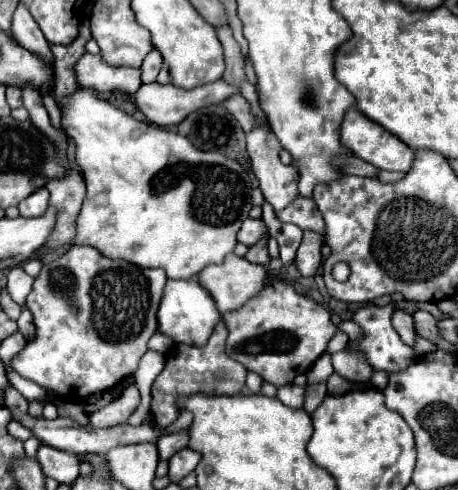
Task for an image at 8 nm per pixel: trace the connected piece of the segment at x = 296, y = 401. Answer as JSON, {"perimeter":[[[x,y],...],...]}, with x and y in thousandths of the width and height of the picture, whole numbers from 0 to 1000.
{"perimeter":[[[627,784],[605,792],[605,812],[627,824],[631,833],[662,833],[662,812],[666,812],[666,792],[648,784]]]}

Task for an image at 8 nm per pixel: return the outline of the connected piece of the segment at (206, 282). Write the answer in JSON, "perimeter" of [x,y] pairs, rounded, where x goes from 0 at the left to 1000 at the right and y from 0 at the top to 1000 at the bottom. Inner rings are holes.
{"perimeter":[[[509,514],[491,522],[483,539],[452,543],[430,563],[430,571],[461,596],[483,641],[526,629],[539,612],[561,604],[579,588],[583,567],[583,547],[548,539]]]}

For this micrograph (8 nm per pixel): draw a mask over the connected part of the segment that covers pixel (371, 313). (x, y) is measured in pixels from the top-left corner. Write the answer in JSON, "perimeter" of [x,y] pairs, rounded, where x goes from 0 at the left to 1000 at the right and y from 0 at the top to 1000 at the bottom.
{"perimeter":[[[801,620],[793,629],[784,629],[771,645],[771,653],[793,669],[797,690],[788,698],[762,698],[762,710],[784,710],[784,718],[793,718],[793,727],[801,727],[801,739],[814,747],[814,755],[845,755],[854,759],[871,759],[880,751],[889,751],[889,743],[897,743],[906,735],[906,722],[897,714],[897,706],[889,706],[871,682],[854,669],[854,637],[862,629],[854,620],[845,624],[819,624],[819,620]]]}

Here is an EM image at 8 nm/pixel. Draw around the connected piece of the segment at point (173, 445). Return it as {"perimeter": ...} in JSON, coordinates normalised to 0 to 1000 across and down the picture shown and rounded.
{"perimeter":[[[395,878],[395,882],[382,882],[382,886],[352,890],[347,902],[343,902],[347,939],[369,939],[382,922],[391,922],[391,918],[400,918],[400,914],[408,910],[408,898],[413,898],[408,878]]]}

